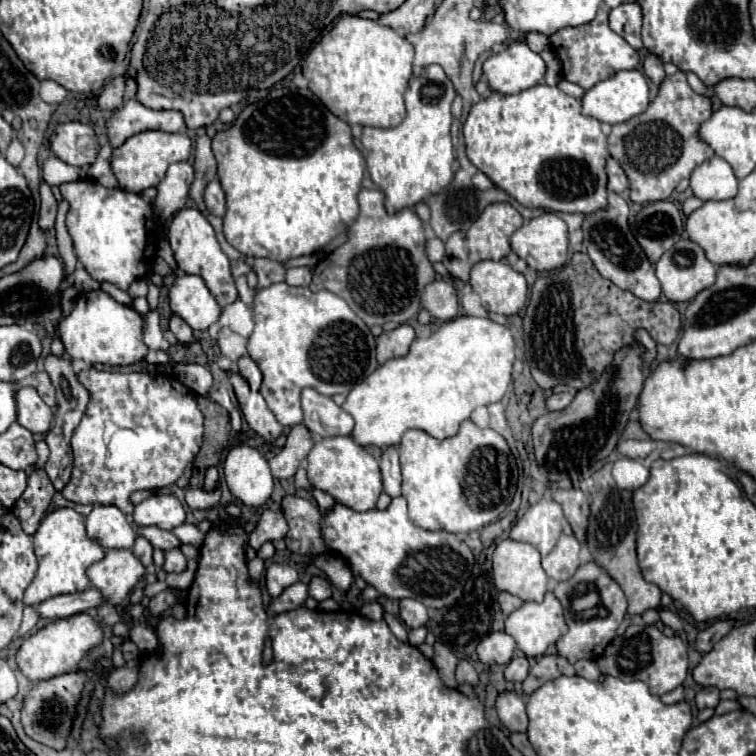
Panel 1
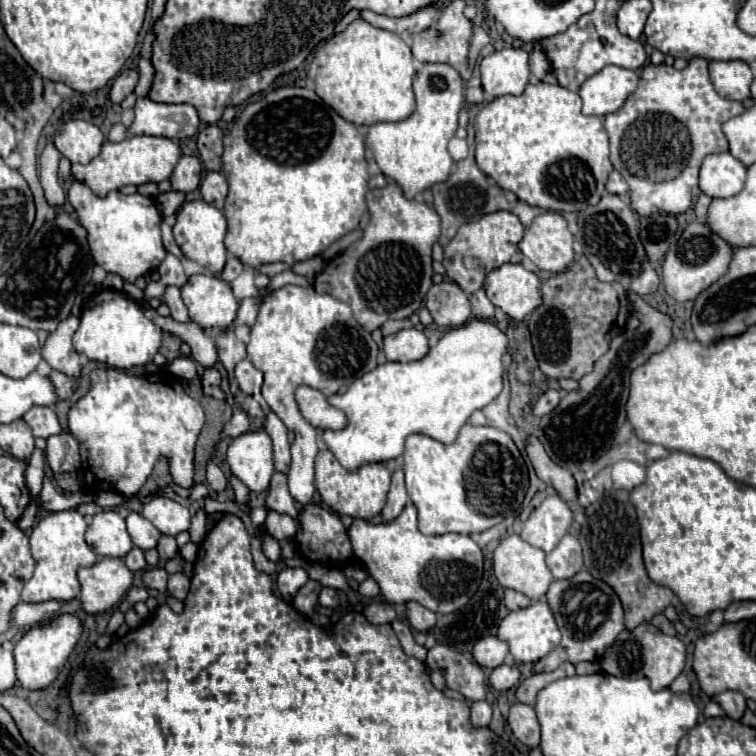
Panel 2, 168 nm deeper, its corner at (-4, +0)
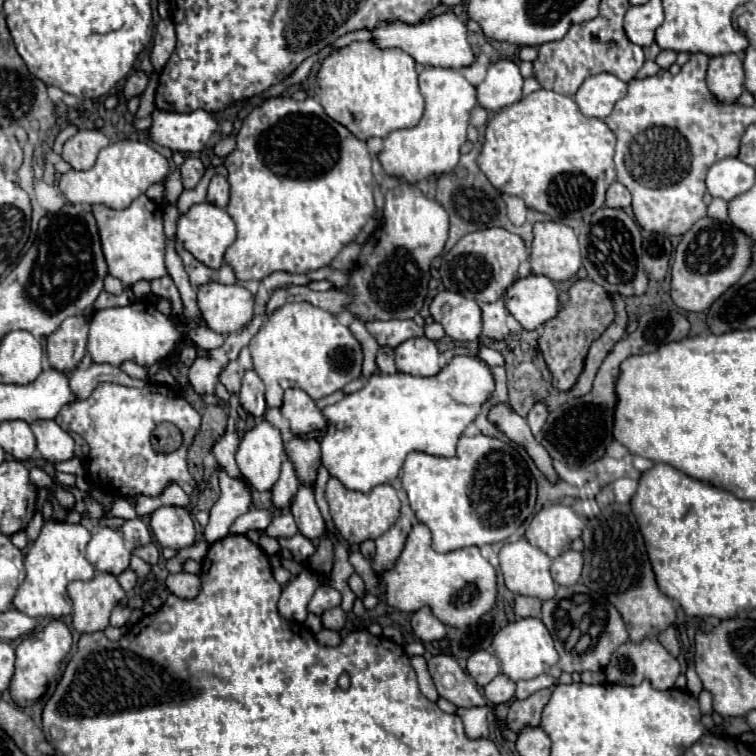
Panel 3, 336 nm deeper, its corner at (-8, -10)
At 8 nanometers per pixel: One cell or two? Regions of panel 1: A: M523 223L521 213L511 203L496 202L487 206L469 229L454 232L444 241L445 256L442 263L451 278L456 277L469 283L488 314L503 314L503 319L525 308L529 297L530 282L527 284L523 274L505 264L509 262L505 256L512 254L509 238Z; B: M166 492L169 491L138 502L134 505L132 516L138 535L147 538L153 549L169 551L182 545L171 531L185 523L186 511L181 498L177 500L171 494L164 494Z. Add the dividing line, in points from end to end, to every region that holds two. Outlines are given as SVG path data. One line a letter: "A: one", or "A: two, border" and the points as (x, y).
A: two, border (506, 260), (482, 259), (477, 261), (470, 268), (468, 282)
B: two, border (137, 528), (139, 526), (153, 525), (170, 531)

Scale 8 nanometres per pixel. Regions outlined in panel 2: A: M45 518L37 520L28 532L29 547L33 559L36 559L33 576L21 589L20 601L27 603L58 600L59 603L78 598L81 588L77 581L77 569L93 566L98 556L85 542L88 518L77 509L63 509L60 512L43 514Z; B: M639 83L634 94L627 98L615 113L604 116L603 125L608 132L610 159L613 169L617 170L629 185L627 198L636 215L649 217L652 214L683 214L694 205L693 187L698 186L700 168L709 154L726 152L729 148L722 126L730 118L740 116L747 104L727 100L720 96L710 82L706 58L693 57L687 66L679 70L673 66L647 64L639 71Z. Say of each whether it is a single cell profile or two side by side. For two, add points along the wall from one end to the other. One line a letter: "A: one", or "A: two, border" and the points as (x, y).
A: one
B: one

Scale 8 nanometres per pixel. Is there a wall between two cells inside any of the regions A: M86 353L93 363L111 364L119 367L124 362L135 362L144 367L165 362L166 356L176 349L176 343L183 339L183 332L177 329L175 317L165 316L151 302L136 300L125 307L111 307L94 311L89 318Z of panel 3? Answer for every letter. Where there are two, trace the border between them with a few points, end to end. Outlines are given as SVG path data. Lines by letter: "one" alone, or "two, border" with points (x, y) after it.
A: one

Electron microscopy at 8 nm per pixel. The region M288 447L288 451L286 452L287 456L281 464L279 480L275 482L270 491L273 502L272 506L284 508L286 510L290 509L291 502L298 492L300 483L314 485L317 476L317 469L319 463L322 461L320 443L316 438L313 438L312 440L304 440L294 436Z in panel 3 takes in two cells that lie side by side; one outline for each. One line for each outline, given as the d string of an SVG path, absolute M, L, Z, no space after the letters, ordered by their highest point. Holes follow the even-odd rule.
M294 436L288 447L286 455L295 464L300 483L314 485L322 461L320 443L316 438L304 440Z
M286 456L281 464L279 480L275 482L270 491L272 506L289 510L299 486L300 480L297 476L295 464Z

